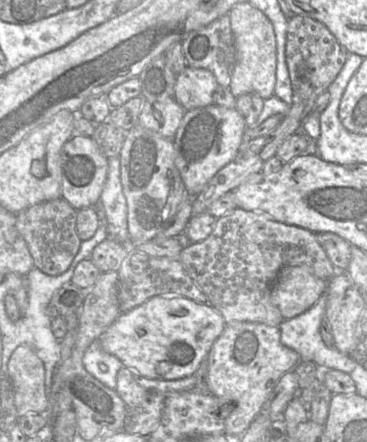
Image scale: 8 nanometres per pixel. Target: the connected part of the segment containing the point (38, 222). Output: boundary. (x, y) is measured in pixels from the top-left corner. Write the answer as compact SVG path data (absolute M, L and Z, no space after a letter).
M61 197L16 214L16 227L28 245L34 265L43 273L51 276L64 273L78 253L82 241L76 229L77 211Z

